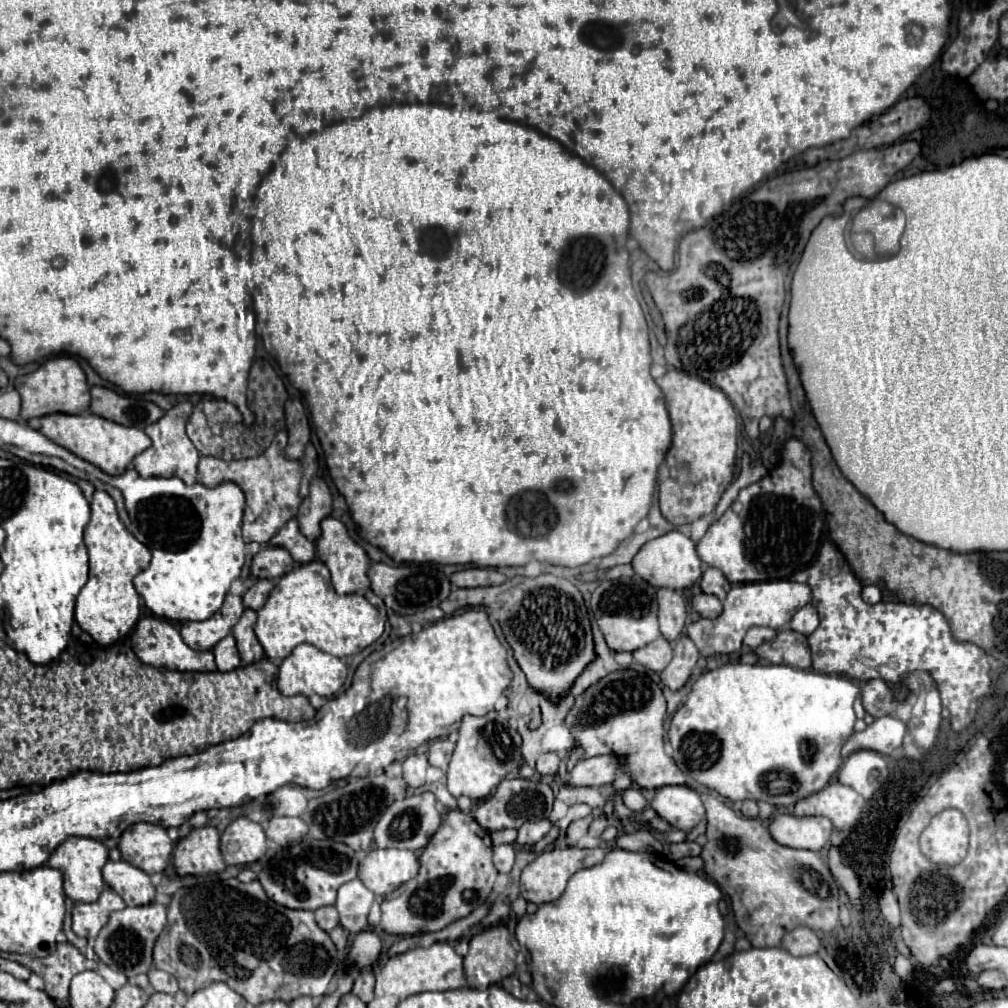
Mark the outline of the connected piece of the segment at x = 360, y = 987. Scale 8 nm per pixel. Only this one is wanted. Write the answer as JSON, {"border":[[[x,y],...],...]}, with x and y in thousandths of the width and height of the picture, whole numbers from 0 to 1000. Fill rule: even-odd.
{"border":[[[361,962],[361,964],[355,968],[351,986],[357,988],[361,994],[367,994],[367,992],[371,990],[371,968],[369,968],[369,964]]]}

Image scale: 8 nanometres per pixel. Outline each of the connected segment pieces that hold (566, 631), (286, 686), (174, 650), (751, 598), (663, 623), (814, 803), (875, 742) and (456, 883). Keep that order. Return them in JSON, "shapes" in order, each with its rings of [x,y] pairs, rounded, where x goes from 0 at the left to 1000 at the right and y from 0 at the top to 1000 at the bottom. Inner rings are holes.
{"shapes":[[[[536,569],[532,573],[512,571],[496,581],[450,583],[437,599],[444,611],[462,601],[480,601],[492,607],[500,633],[510,645],[510,655],[522,669],[524,681],[540,688],[548,698],[562,692],[569,675],[591,655],[587,621],[577,587],[560,573],[550,569]]],[[[298,639],[290,645],[290,649],[286,653],[282,653],[282,657],[278,659],[278,665],[276,665],[276,685],[282,688],[282,690],[294,690],[294,688],[300,688],[300,690],[308,690],[308,688],[317,688],[317,690],[331,690],[341,675],[343,675],[343,661],[337,657],[337,653],[329,651],[329,649],[323,649],[319,645],[315,645],[313,641],[310,639]]],[[[145,611],[139,613],[133,627],[129,629],[129,637],[131,637],[131,645],[135,647],[135,651],[149,661],[155,663],[165,663],[165,665],[175,665],[175,667],[212,667],[214,665],[214,657],[212,657],[212,649],[206,647],[196,647],[190,645],[188,641],[183,639],[179,627],[161,613],[155,611]]],[[[746,577],[746,579],[730,579],[720,595],[718,595],[718,607],[708,613],[696,613],[692,617],[687,617],[681,623],[681,629],[687,633],[687,637],[692,641],[696,651],[708,651],[708,649],[728,649],[736,643],[736,635],[742,623],[746,621],[762,621],[762,623],[776,623],[784,617],[788,605],[802,599],[806,593],[806,585],[798,577]]],[[[655,583],[651,591],[653,591],[653,601],[655,601],[655,609],[653,609],[655,627],[659,633],[669,637],[677,629],[679,617],[681,617],[679,593],[665,583]]],[[[825,776],[817,784],[790,796],[788,810],[821,810],[827,821],[843,823],[851,815],[857,798],[859,794],[845,780]]],[[[877,710],[867,714],[857,726],[845,728],[845,732],[837,738],[835,748],[841,750],[851,744],[867,744],[871,748],[885,748],[895,740],[895,732],[899,726],[899,718],[891,712]]],[[[454,802],[444,806],[437,823],[415,849],[415,857],[417,863],[409,873],[381,889],[377,919],[385,927],[409,929],[438,923],[480,897],[494,869],[494,863],[488,857],[486,827],[466,808],[460,808]]]]}

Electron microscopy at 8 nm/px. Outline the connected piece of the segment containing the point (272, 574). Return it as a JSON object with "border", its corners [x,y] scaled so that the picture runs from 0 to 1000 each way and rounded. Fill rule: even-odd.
{"border":[[[262,542],[254,554],[250,554],[250,571],[276,575],[292,563],[290,552],[278,542]],[[254,560],[254,562],[252,562]]]}

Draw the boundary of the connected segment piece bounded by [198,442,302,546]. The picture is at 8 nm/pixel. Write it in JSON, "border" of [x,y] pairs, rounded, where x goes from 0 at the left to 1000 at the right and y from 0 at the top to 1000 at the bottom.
{"border":[[[272,438],[266,446],[262,446],[262,450],[244,456],[222,458],[218,454],[200,452],[196,460],[196,472],[198,478],[206,484],[212,484],[220,478],[232,478],[240,484],[244,492],[244,506],[242,506],[242,520],[240,520],[242,538],[256,538],[260,542],[266,540],[274,532],[274,528],[294,512],[298,502],[298,492],[296,492],[296,484],[300,476],[298,458],[286,456],[276,438]]]}

